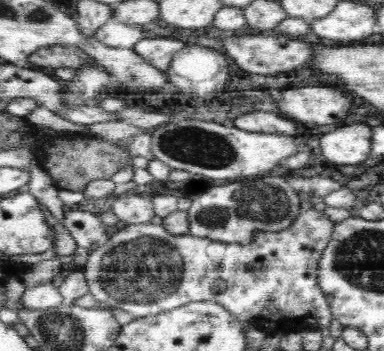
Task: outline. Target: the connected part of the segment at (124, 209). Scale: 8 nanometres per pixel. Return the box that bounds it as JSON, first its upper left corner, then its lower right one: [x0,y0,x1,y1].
[112,194,157,227]

